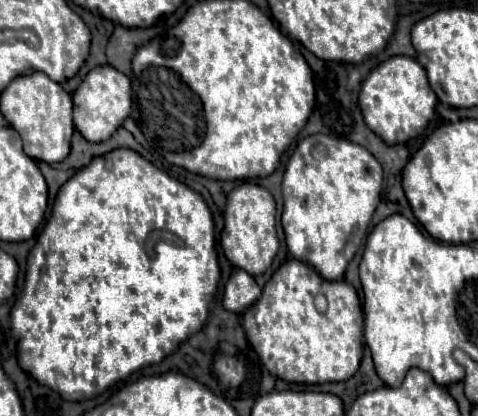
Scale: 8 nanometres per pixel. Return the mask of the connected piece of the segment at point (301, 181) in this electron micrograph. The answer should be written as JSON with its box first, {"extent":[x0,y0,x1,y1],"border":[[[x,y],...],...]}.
{"extent":[280,134,383,280],"border":[[[313,134],[303,138],[293,150],[283,176],[285,206],[283,216],[280,216],[280,224],[285,230],[289,254],[317,268],[317,272],[321,272],[325,280],[341,280],[347,264],[351,262],[367,234],[371,216],[381,198],[381,184],[383,184],[381,164],[361,144],[325,134]]]}

